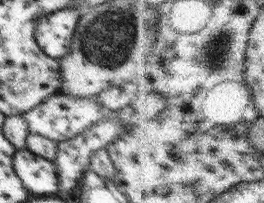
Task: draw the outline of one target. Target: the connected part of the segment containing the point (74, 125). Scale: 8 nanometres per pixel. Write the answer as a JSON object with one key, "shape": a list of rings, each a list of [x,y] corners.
{"shape":[[[57,93],[48,97],[36,108],[24,112],[23,116],[28,122],[28,131],[38,133],[55,142],[61,142],[86,131],[98,121],[103,120],[110,112],[90,98],[76,98],[68,94]]]}

